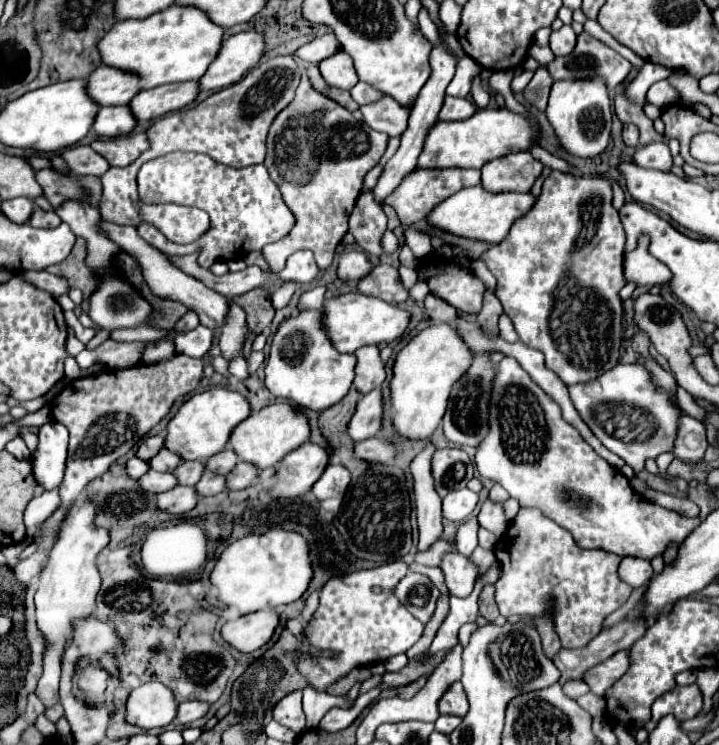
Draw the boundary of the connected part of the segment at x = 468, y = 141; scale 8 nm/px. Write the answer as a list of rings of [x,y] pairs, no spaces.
[[[484,108],[468,120],[442,122],[438,120],[426,134],[424,148],[418,156],[420,168],[482,168],[482,164],[504,156],[508,152],[528,150],[530,142],[538,138],[538,124],[528,122],[506,108]]]

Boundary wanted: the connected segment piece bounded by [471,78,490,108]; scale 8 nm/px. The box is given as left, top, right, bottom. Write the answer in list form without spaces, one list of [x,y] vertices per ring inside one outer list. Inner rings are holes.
[[[480,78],[480,84],[478,84],[478,88],[474,88],[474,81],[473,81],[471,93],[476,107],[483,108],[483,105],[489,104],[490,94],[481,86],[481,78]]]

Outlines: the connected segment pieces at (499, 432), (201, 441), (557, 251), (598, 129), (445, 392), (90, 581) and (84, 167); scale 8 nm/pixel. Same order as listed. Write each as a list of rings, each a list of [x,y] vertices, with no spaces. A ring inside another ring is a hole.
[[[504,358],[498,364],[498,380],[494,380],[490,400],[490,436],[480,444],[474,462],[484,478],[500,482],[510,498],[516,498],[522,508],[538,508],[546,518],[566,528],[580,548],[602,548],[618,556],[652,560],[656,554],[664,552],[668,542],[682,542],[700,524],[698,516],[686,518],[640,498],[626,476],[600,458],[592,446],[582,440],[578,430],[562,420],[558,404],[532,382],[530,374],[514,358]]]
[[[210,388],[206,392],[196,392],[178,408],[176,416],[168,422],[164,446],[170,452],[182,456],[182,460],[204,460],[206,456],[220,452],[228,444],[234,426],[240,424],[240,420],[244,420],[248,414],[250,406],[246,398],[238,392],[226,388]]]
[[[552,170],[548,174],[548,178],[544,180],[542,184],[542,192],[540,196],[536,198],[534,206],[530,208],[530,212],[526,212],[524,216],[520,216],[508,236],[490,246],[478,260],[482,260],[488,270],[496,276],[496,296],[498,300],[502,302],[504,306],[504,312],[508,314],[508,318],[512,320],[520,340],[528,346],[528,348],[536,348],[540,350],[544,356],[546,356],[546,366],[550,366],[550,370],[554,370],[560,380],[564,384],[578,384],[578,382],[586,382],[586,380],[592,380],[594,376],[600,376],[602,372],[614,368],[618,364],[618,358],[620,358],[620,344],[622,344],[622,304],[620,304],[620,288],[626,284],[624,282],[624,276],[622,276],[622,260],[624,260],[624,228],[620,224],[620,218],[618,218],[618,210],[612,206],[612,186],[606,178],[602,176],[574,176],[574,174],[568,174],[568,172],[560,172],[560,170]]]
[[[602,80],[554,82],[546,116],[560,140],[560,146],[578,158],[594,158],[606,150],[612,128],[612,102]]]
[[[432,324],[424,328],[398,352],[394,360],[394,368],[392,368],[392,380],[390,380],[390,404],[392,404],[392,410],[396,412],[392,416],[392,424],[400,438],[430,440],[430,436],[434,434],[434,430],[438,428],[446,412],[446,400],[450,396],[450,388],[454,386],[454,380],[458,380],[458,376],[462,376],[462,372],[466,372],[466,368],[470,366],[470,356],[472,354],[466,348],[466,344],[448,324]]]
[[[84,500],[78,510],[68,514],[64,526],[58,534],[54,550],[50,552],[48,564],[44,566],[36,590],[36,624],[40,634],[44,636],[46,648],[42,656],[44,672],[38,680],[36,696],[42,700],[46,708],[52,708],[60,702],[58,696],[58,680],[60,680],[60,658],[64,654],[66,644],[74,634],[74,620],[88,618],[96,610],[96,594],[100,588],[100,574],[96,568],[98,552],[108,544],[108,532],[94,526],[94,506]]]
[[[72,146],[62,152],[62,158],[74,174],[102,176],[110,168],[108,162],[98,152],[94,152],[90,146]]]

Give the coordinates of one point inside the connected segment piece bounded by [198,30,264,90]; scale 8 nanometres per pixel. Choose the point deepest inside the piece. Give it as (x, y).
(239, 53)

